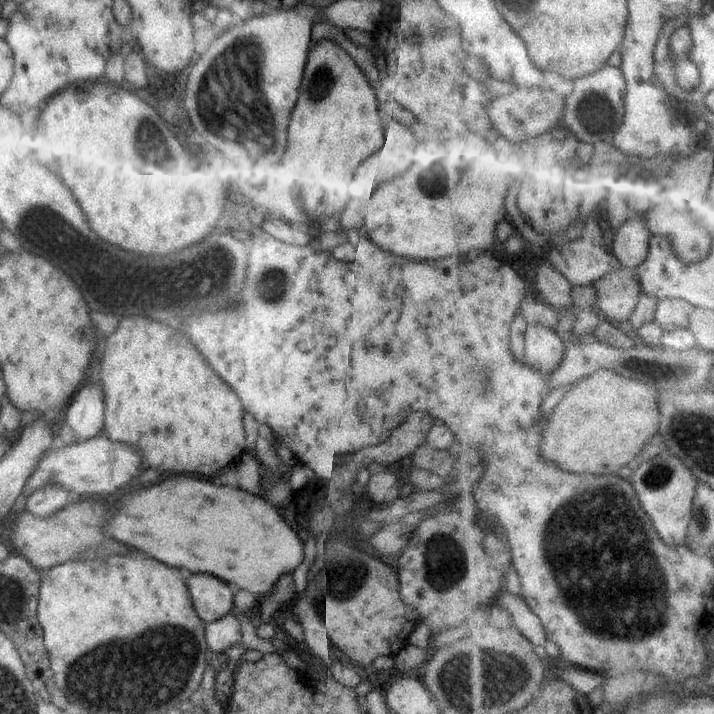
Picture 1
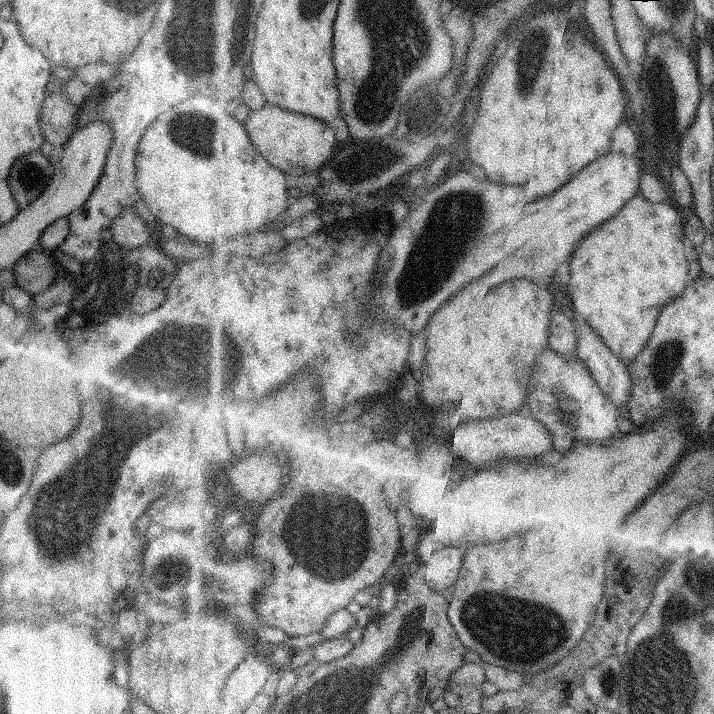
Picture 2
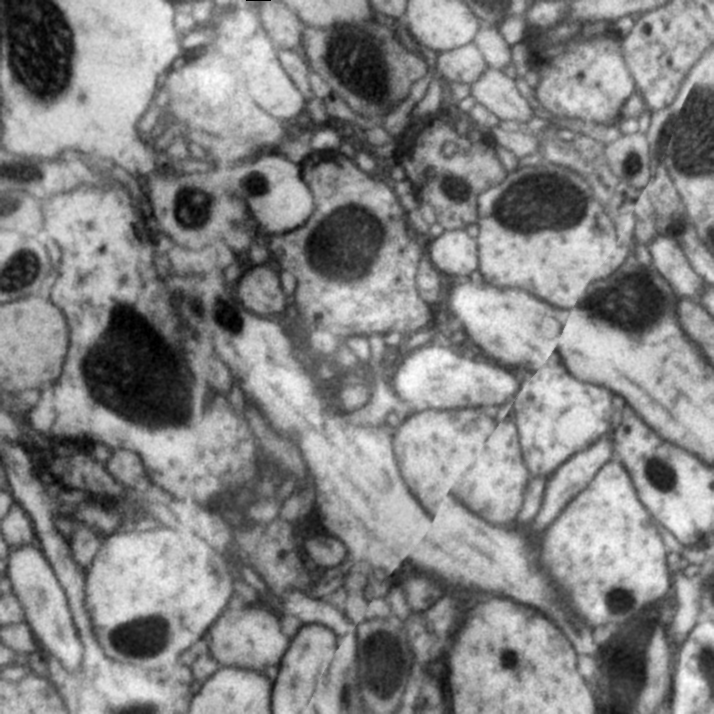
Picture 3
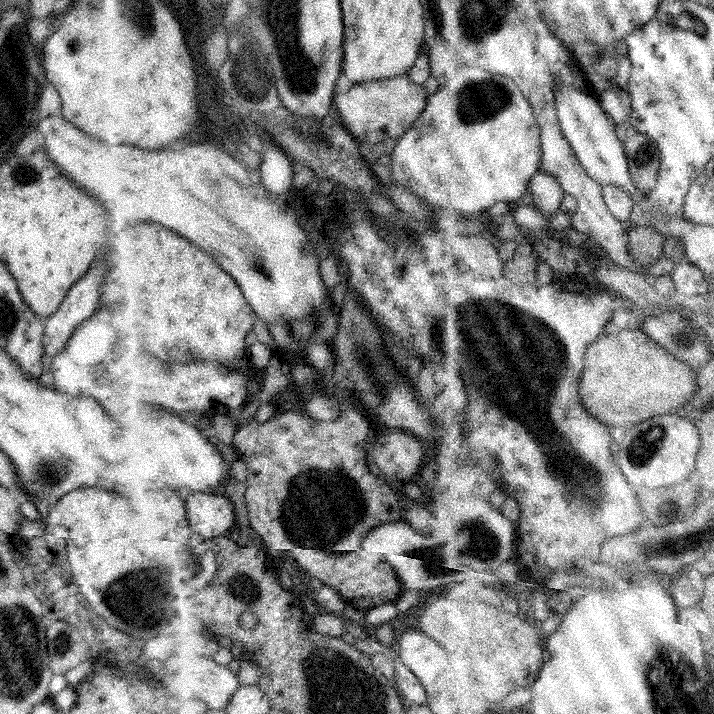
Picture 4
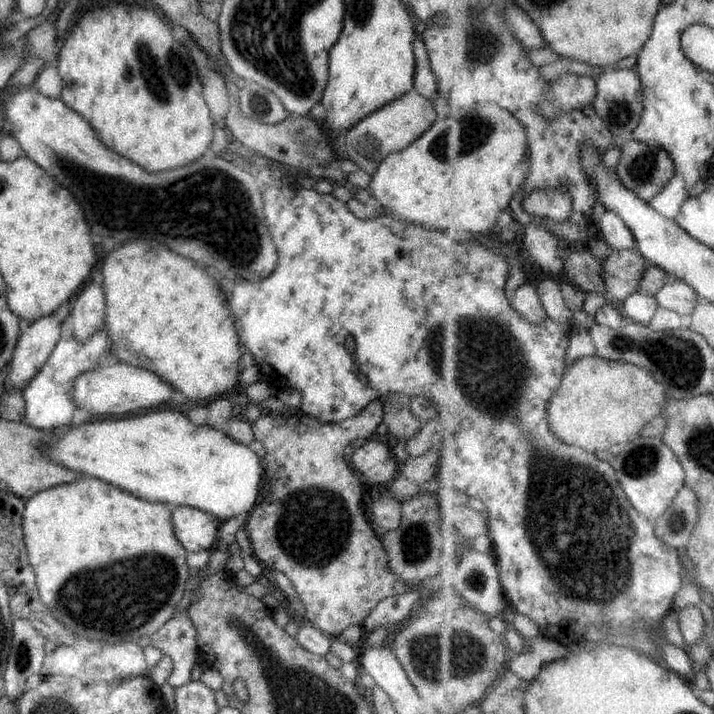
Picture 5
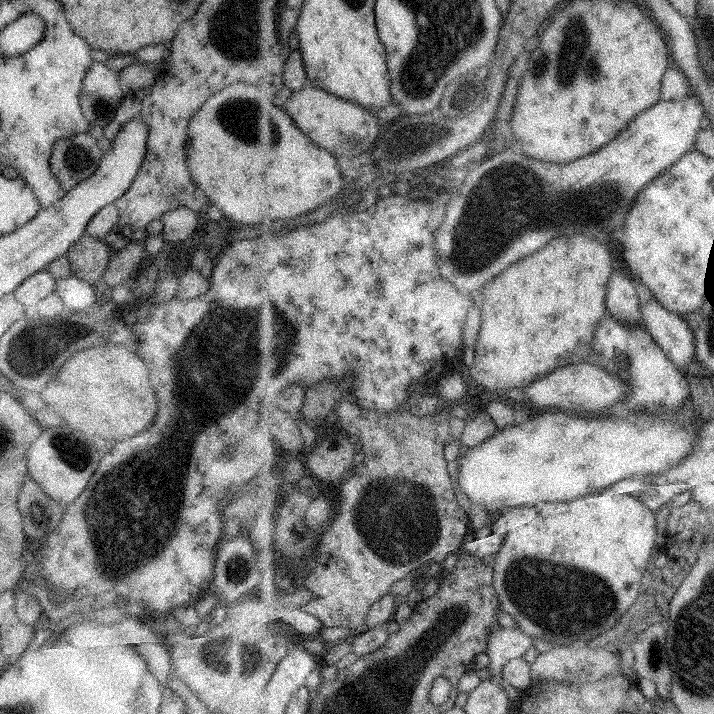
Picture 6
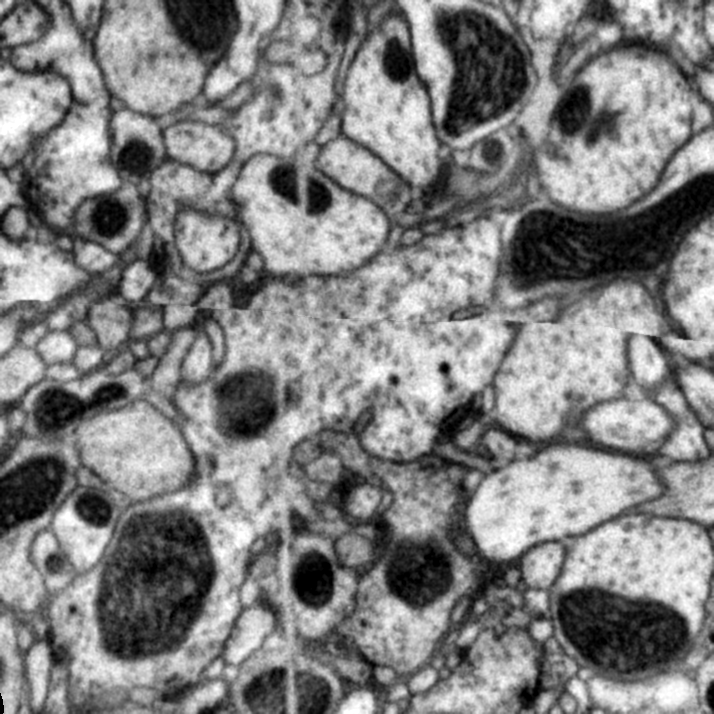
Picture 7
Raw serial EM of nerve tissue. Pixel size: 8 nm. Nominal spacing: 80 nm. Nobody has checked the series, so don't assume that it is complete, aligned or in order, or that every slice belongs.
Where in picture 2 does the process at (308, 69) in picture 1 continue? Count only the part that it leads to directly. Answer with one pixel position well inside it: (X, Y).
(291, 62)

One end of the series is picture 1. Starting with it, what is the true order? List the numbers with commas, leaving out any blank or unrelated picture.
1, 7, 5, 6, 2, 4, 3

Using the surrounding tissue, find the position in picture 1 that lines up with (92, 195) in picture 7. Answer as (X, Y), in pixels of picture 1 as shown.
(644, 154)

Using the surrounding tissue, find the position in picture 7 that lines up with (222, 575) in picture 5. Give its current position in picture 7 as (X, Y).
(512, 611)

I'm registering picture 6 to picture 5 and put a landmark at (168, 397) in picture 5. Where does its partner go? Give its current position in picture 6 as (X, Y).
(546, 395)

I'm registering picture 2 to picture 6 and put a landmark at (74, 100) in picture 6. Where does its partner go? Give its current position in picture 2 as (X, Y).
(30, 115)

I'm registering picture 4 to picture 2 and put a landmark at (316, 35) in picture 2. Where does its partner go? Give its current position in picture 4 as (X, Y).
(357, 6)

